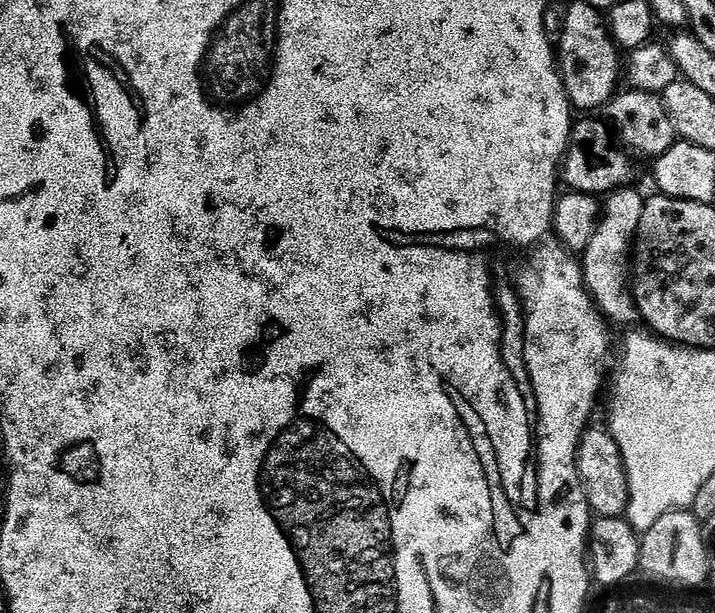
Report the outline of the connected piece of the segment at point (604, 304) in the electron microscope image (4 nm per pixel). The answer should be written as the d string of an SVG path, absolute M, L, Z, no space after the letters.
M632 186L621 188L607 197L608 204L606 200L594 238L590 238L582 253L584 284L604 319L613 325L636 326L641 323L640 312L636 309L636 299L632 296L630 287L630 269L634 259L638 222L642 222L645 197L639 196L634 189Z

